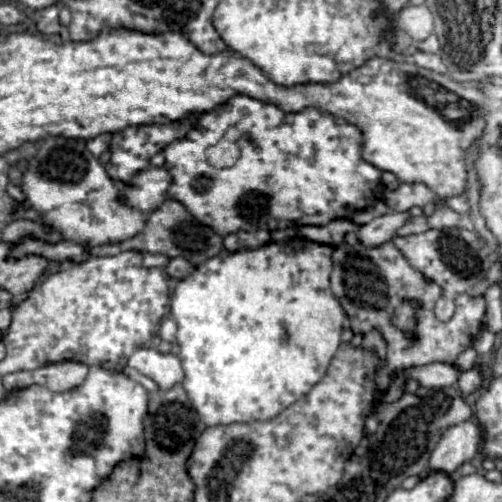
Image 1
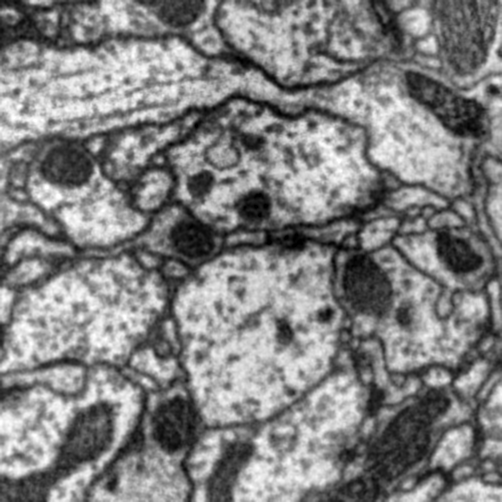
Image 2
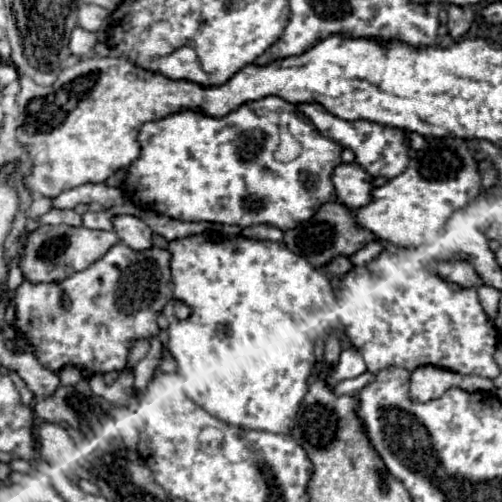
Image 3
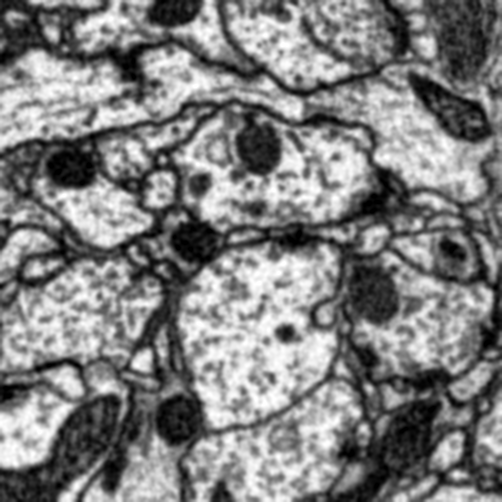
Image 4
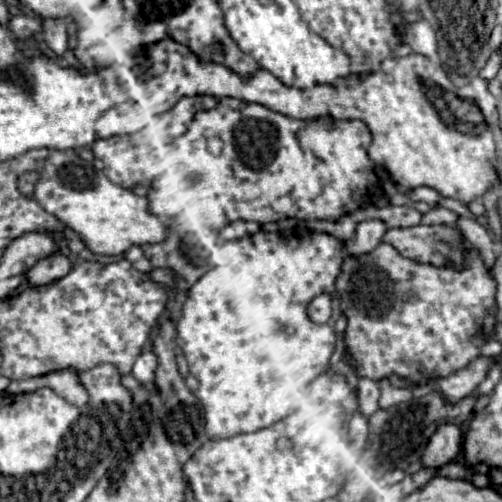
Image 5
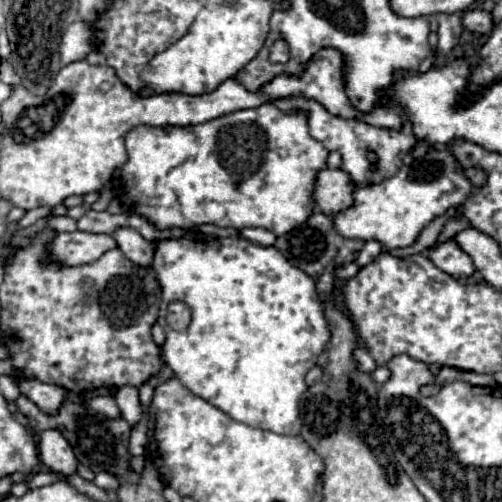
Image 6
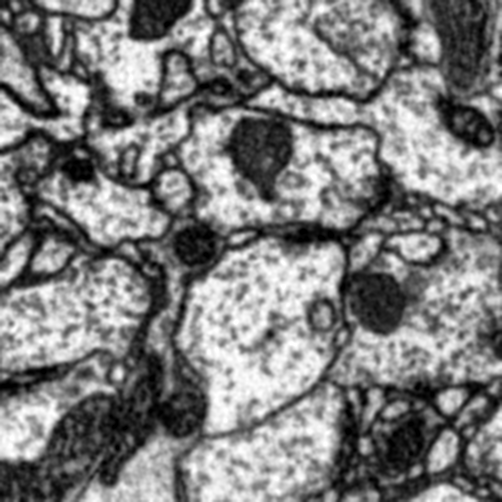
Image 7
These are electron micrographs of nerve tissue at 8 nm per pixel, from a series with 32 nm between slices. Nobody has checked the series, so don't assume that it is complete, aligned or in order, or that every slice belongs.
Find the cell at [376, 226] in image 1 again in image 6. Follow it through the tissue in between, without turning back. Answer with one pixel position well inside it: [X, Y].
[137, 251]

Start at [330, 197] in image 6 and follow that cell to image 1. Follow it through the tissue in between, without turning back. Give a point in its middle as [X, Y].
[148, 190]

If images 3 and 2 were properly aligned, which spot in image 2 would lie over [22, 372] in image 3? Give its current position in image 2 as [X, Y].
[486, 376]

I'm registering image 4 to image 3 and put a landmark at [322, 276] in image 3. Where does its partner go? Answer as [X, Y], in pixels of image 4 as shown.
[186, 280]

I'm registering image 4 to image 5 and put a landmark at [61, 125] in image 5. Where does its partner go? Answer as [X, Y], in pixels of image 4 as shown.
[57, 119]

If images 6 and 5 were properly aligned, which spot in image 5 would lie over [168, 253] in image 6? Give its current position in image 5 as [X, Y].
[329, 247]

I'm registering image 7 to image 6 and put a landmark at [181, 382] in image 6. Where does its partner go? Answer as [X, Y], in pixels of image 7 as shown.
[320, 382]

